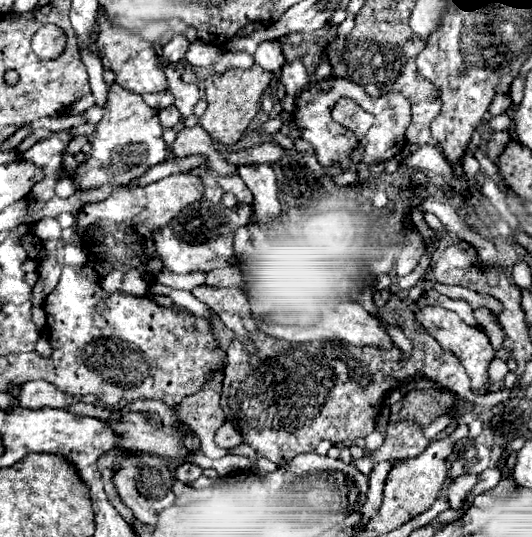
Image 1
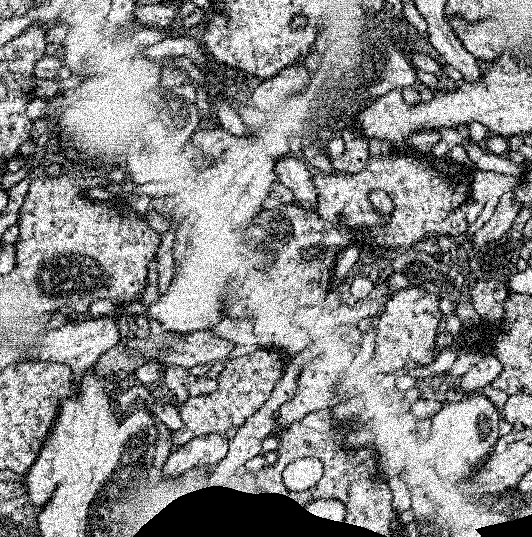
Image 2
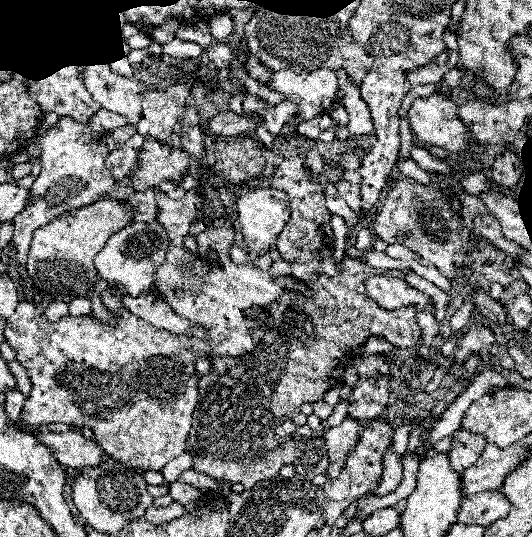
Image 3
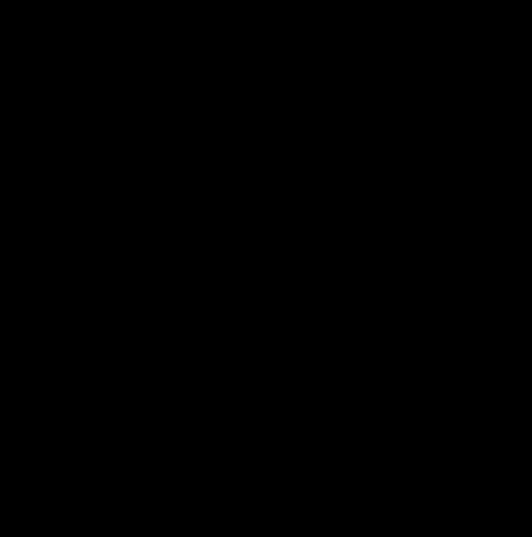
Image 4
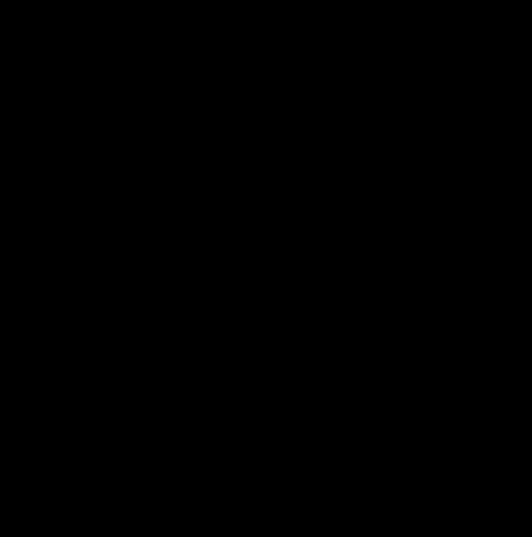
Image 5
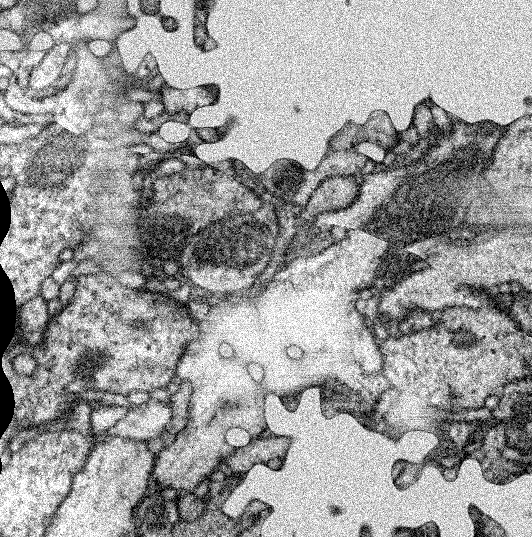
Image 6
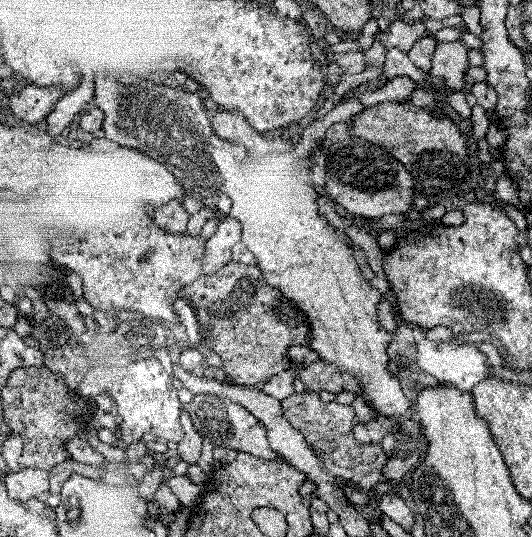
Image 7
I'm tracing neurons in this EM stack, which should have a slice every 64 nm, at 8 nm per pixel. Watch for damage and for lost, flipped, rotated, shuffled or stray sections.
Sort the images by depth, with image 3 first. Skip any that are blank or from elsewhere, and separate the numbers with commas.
3, 1, 2, 7, 6

